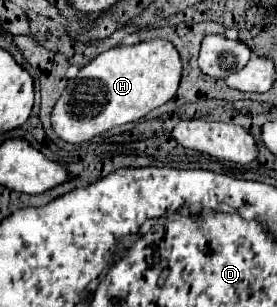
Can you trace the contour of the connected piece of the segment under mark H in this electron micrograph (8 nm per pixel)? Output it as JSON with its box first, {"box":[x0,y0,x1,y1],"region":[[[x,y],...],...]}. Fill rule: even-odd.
{"box":[53,40,181,144],"region":[[[145,40],[133,46],[115,46],[101,52],[95,60],[69,80],[53,108],[53,128],[59,138],[71,144],[91,140],[115,126],[141,120],[153,108],[173,100],[181,80],[181,56],[167,40]]]}

